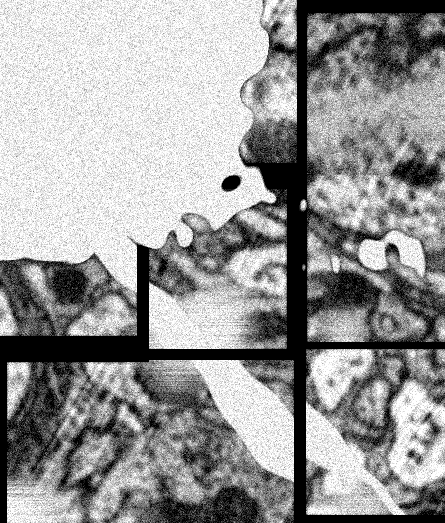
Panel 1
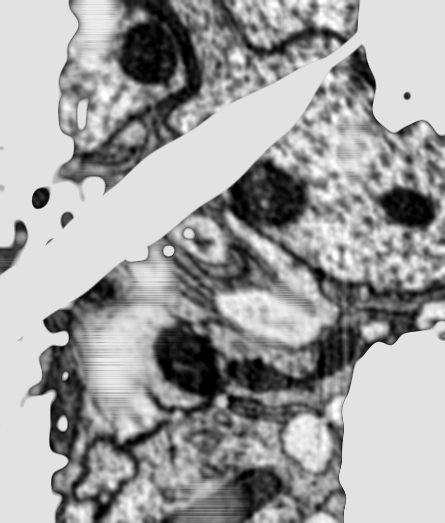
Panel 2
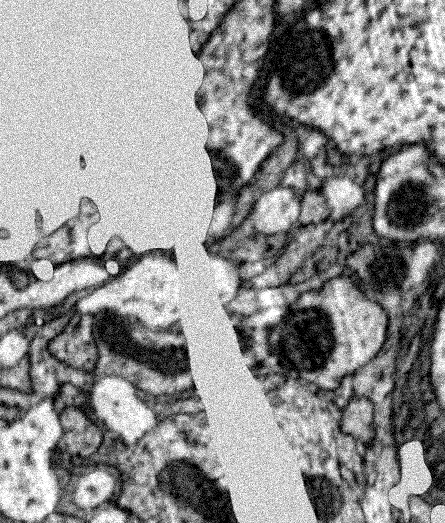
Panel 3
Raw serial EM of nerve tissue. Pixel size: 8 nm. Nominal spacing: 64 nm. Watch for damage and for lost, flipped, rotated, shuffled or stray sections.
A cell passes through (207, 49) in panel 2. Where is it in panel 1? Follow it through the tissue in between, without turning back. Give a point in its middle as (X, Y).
(420, 170)

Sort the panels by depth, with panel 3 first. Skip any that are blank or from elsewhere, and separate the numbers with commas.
3, 1, 2

